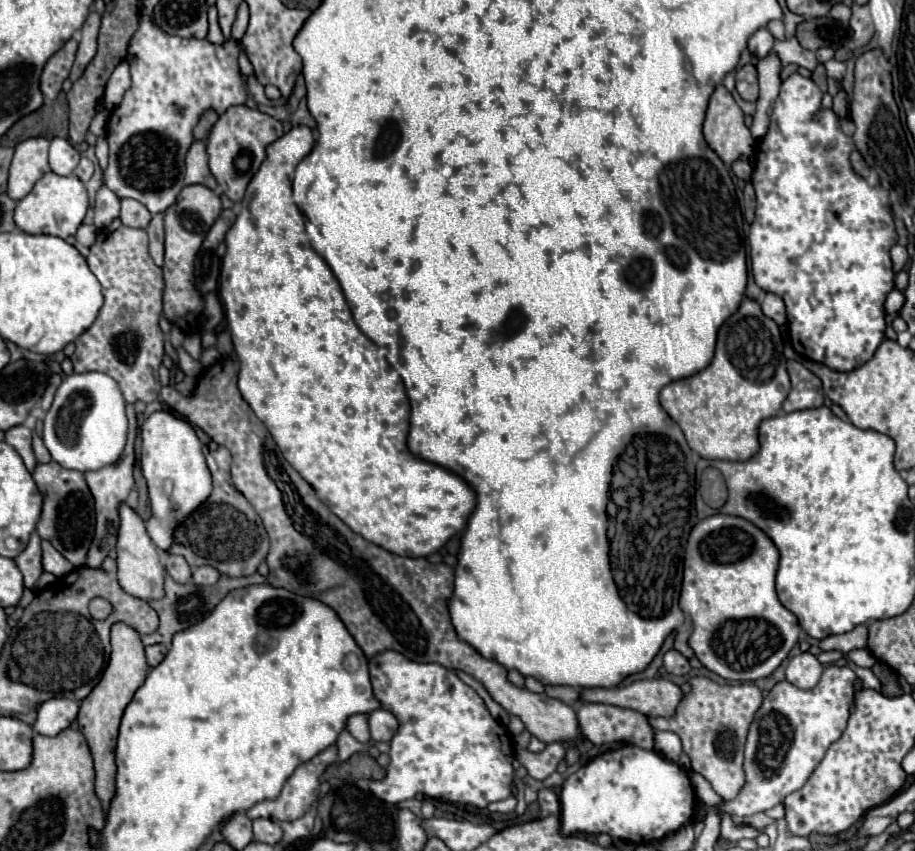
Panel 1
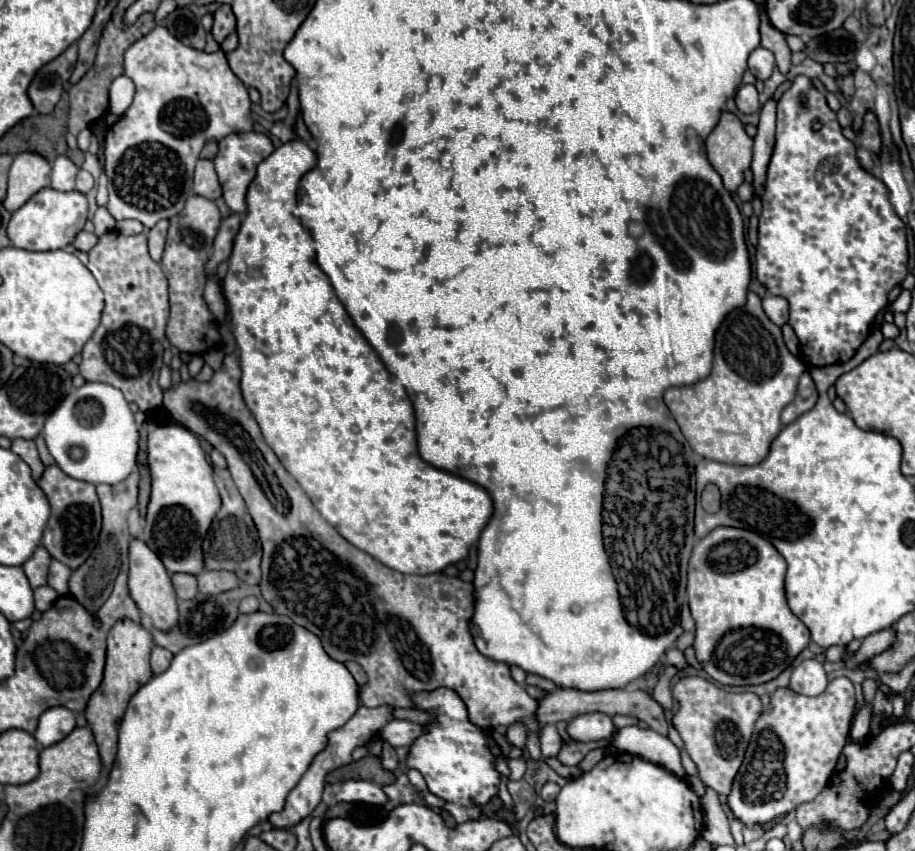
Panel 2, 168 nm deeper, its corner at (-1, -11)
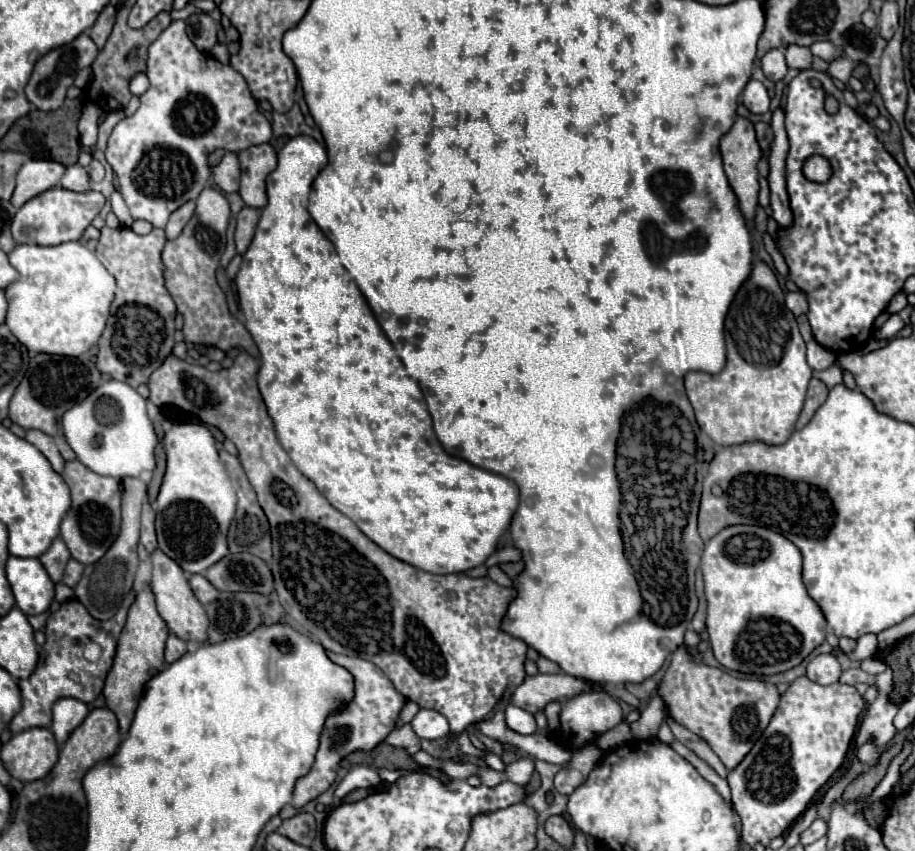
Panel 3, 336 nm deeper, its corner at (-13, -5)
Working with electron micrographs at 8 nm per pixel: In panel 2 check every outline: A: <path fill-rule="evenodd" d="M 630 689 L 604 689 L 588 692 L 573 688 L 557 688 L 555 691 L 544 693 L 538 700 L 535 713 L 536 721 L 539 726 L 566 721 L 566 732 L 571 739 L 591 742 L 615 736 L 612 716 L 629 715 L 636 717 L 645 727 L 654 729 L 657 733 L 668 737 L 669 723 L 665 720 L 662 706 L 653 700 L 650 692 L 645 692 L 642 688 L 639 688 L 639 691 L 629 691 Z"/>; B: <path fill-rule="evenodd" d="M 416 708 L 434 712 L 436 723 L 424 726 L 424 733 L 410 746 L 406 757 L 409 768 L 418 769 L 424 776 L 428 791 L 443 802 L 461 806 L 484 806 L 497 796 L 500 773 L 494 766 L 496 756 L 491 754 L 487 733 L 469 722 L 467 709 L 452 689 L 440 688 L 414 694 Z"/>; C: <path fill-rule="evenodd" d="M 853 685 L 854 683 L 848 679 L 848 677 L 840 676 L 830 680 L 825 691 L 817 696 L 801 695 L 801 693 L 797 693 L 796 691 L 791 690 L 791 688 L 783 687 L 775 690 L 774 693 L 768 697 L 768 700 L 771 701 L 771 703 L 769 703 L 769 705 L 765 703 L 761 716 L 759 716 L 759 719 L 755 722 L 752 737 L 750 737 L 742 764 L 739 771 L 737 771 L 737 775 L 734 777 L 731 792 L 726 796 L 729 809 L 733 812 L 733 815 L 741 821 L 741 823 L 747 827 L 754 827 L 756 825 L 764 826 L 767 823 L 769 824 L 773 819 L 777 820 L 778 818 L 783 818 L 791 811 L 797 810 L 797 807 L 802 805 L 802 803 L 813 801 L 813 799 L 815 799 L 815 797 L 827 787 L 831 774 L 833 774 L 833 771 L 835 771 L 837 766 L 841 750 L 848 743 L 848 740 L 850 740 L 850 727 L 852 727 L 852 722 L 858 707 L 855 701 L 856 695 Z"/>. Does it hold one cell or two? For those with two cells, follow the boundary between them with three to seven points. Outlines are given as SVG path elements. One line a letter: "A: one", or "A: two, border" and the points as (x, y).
A: two, border (611, 716), (605, 712), (590, 711), (578, 714), (568, 722)
B: one
C: one

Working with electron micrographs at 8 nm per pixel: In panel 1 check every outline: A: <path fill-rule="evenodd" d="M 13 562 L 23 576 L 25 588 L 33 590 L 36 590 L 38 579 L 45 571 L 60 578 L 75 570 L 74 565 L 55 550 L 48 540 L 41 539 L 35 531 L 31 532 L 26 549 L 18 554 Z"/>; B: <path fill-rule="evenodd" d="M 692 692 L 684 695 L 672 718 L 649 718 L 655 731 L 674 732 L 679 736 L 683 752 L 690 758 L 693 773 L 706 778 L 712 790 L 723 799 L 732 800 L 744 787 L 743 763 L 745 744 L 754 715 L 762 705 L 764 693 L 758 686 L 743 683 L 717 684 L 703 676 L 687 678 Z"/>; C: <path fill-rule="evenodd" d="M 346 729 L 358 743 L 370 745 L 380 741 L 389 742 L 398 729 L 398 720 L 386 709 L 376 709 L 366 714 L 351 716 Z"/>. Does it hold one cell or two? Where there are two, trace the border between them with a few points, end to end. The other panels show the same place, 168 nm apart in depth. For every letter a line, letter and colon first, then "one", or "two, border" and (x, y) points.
A: two, border (41, 539), (41, 565), (44, 571)
B: one
C: two, border (367, 714), (367, 726), (372, 743)

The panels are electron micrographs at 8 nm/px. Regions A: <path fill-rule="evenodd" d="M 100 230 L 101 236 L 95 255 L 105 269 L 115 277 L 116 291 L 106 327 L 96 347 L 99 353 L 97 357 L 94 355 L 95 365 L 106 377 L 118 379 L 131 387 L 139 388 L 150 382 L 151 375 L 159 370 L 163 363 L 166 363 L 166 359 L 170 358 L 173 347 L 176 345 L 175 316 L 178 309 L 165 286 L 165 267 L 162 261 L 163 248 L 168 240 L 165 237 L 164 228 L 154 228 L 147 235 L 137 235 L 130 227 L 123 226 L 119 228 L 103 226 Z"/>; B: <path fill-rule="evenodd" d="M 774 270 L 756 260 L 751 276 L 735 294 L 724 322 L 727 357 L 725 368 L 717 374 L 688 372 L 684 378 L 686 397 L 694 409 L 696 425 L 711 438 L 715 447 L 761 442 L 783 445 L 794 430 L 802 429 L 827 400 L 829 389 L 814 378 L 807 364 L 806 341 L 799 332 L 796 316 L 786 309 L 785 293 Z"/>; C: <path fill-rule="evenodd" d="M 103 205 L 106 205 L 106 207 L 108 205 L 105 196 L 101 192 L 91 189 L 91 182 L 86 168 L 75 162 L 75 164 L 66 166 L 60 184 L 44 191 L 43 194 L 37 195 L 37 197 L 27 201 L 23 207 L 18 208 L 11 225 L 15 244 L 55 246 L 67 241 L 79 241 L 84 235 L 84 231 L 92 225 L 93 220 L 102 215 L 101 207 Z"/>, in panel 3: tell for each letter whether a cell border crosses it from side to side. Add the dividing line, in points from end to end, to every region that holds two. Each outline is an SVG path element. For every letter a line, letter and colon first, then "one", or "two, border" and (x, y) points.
A: one
B: two, border (813, 378), (807, 385), (805, 398), (795, 421), (796, 429)
C: two, border (59, 184), (76, 191), (90, 189)

